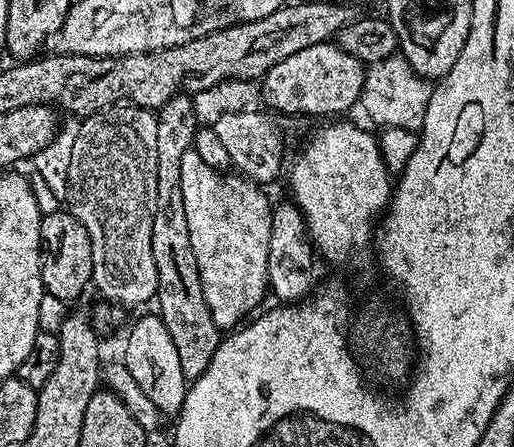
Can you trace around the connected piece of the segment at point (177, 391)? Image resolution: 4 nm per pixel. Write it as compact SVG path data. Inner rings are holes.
M158 314L142 316L131 326L130 333L126 336L124 363L132 374L133 380L145 394L148 394L163 417L177 417L184 406L188 381L184 376L183 367L180 366L175 343L172 342L172 337Z

